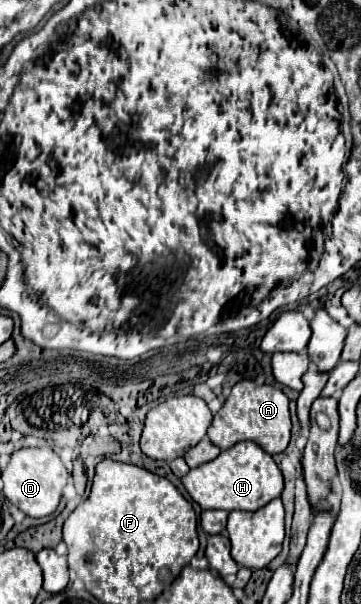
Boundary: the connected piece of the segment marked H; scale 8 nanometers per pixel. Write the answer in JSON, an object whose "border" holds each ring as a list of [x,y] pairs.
{"border":[[[239,442],[223,450],[215,460],[191,468],[181,478],[189,496],[205,510],[249,510],[255,512],[283,492],[283,476],[273,458],[255,442]]]}

